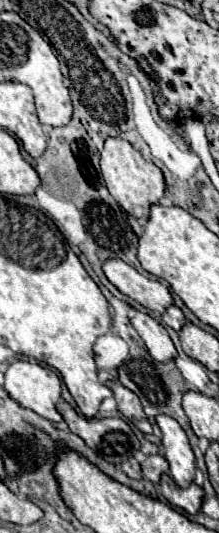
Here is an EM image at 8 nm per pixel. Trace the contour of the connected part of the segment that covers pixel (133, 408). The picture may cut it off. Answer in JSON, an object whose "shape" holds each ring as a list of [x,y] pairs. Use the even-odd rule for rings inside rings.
{"shape":[[[107,381],[105,385],[113,391],[115,401],[117,401],[117,409],[121,411],[121,415],[127,417],[139,431],[151,433],[151,425],[149,425],[149,421],[147,421],[147,417],[145,417],[145,413],[143,413],[143,407],[141,407],[139,397],[137,397],[133,391],[125,389],[121,383]]]}

